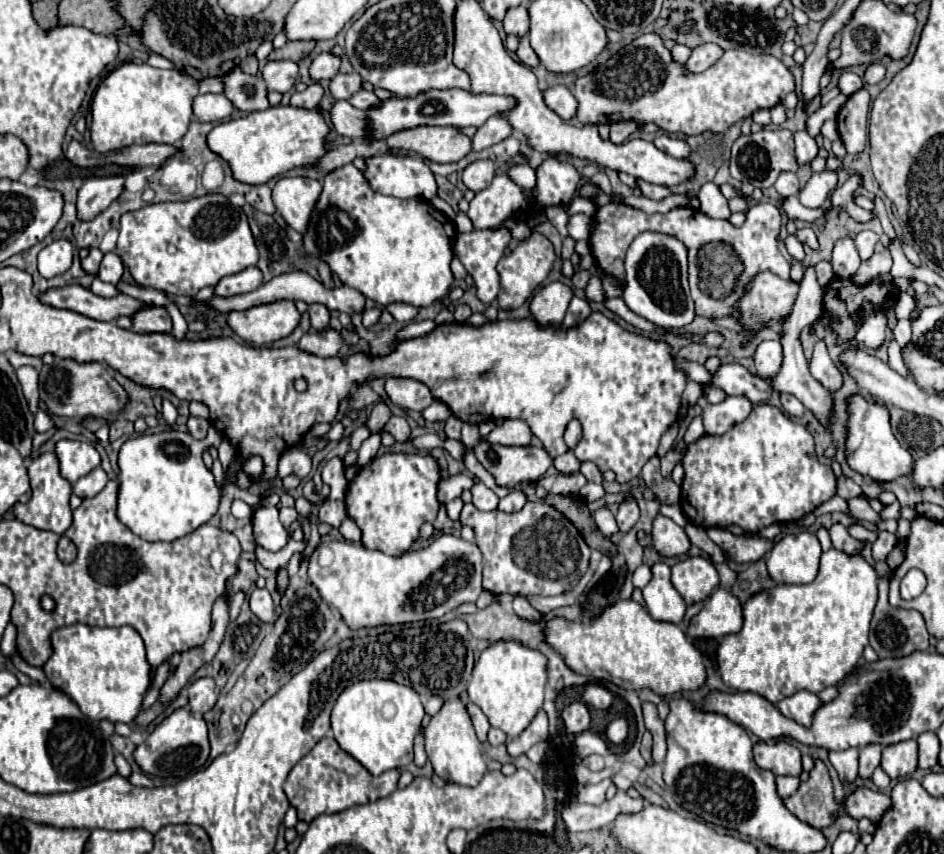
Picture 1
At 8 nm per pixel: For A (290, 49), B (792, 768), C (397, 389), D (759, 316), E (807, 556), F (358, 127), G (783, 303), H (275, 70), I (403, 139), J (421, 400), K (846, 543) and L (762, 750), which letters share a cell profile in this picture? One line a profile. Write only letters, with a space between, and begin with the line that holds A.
A
B L
C J
D G
E
F
H
I
K

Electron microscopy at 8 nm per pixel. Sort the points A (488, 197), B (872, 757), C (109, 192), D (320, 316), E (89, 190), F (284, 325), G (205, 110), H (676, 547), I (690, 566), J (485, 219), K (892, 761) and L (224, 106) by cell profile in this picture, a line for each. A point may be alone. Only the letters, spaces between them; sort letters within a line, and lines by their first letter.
A J
B
C E
D
F
G L
H
I
K

